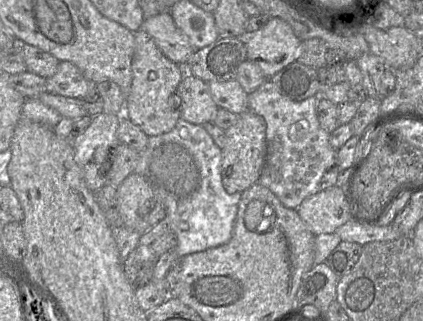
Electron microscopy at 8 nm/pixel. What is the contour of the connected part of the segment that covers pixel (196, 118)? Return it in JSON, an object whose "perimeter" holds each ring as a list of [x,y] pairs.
{"perimeter":[[[185,74],[177,88],[181,99],[181,118],[193,124],[213,122],[218,106],[215,104],[209,84],[190,74]]]}

